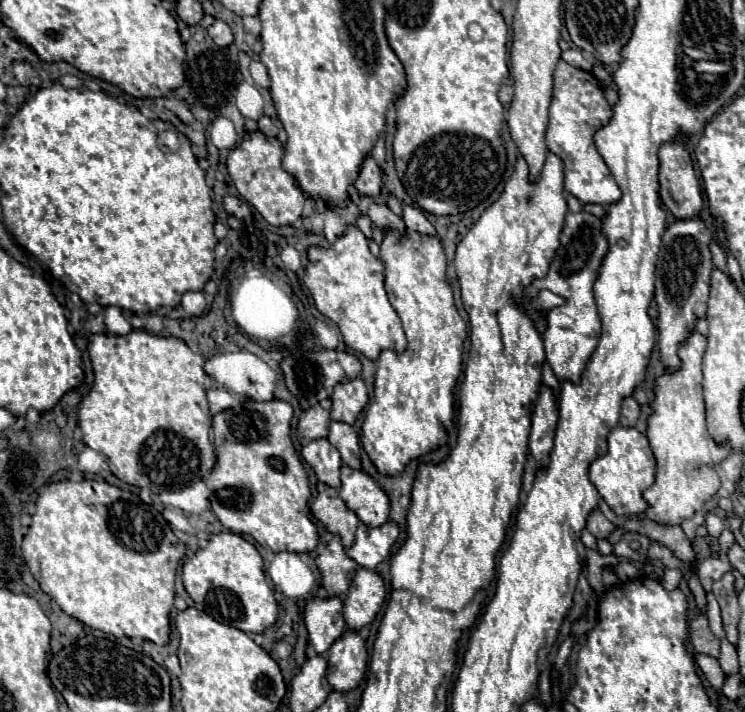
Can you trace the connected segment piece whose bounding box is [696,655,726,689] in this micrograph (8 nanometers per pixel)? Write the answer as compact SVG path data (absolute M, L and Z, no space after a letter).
M696 655L696 663L698 663L700 669L704 671L706 679L708 679L716 689L722 689L722 683L724 683L726 675L724 675L724 671L720 669L718 661L716 661L714 657L710 657L710 655Z

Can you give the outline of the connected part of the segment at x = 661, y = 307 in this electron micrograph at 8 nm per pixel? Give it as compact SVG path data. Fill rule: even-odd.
M678 219L662 235L662 245L656 263L656 293L654 299L658 303L658 331L662 339L658 341L664 363L676 363L676 347L680 339L684 339L684 331L694 327L698 317L706 313L708 289L710 289L710 271L712 271L712 255L708 243L712 233L700 219Z

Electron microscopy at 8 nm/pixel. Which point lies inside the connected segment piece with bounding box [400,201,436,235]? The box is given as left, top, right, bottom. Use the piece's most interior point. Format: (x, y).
(414, 218)

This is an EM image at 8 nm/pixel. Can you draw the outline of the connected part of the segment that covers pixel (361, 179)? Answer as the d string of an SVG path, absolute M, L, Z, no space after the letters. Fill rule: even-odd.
M368 155L360 167L360 173L354 181L354 187L358 189L358 193L362 195L370 195L376 197L382 189L382 171L378 167L378 163L374 161L372 155Z

